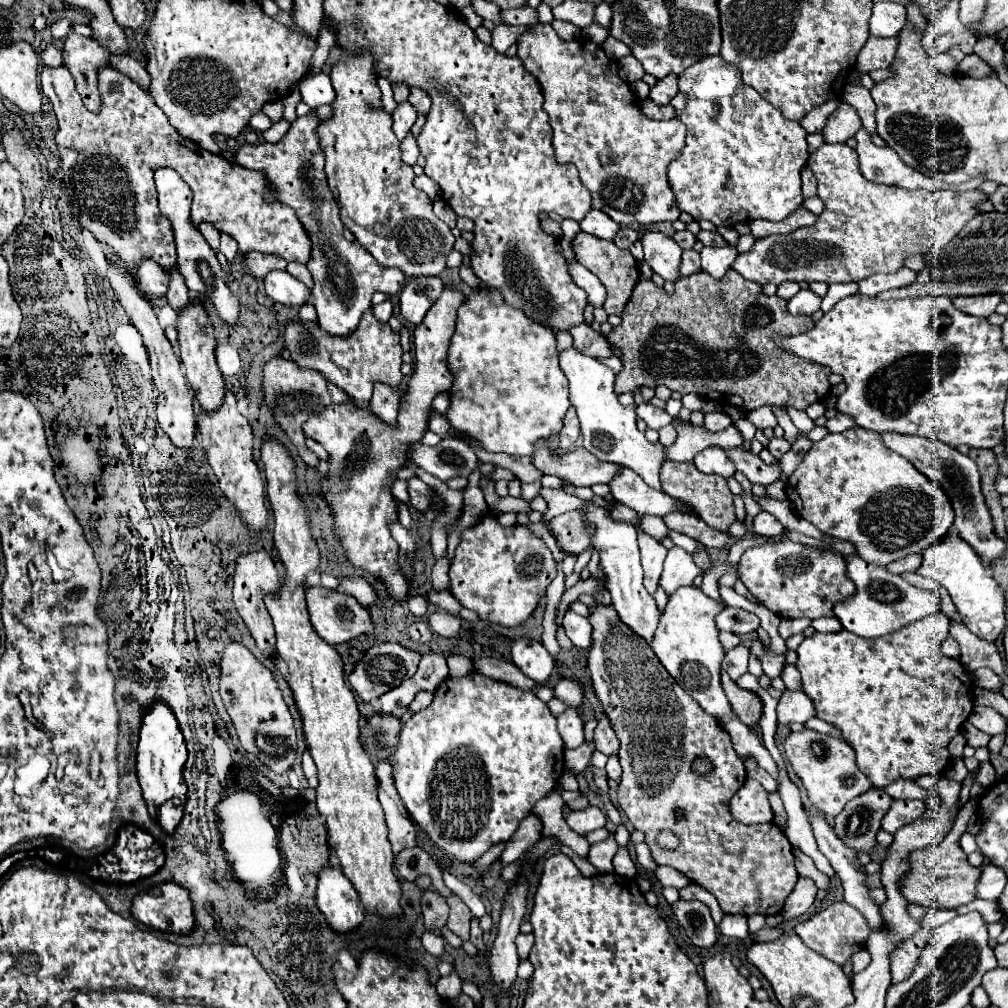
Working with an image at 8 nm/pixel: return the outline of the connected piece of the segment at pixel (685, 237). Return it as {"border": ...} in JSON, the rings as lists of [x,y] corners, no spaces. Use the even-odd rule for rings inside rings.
{"border":[[[690,230],[676,232],[672,238],[674,238],[674,240],[680,244],[680,248],[682,248],[682,250],[688,250],[688,248],[692,248],[692,246],[694,246],[694,242],[696,242],[696,236],[694,236]]]}

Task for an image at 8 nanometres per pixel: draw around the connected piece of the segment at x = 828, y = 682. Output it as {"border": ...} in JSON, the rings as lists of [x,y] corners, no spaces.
{"border":[[[938,610],[932,616],[916,620],[900,632],[878,636],[876,640],[860,640],[850,632],[820,634],[804,638],[798,646],[796,668],[802,674],[802,688],[814,702],[816,716],[842,732],[842,738],[856,752],[856,764],[874,786],[888,786],[898,778],[918,778],[924,774],[942,776],[950,754],[946,750],[950,738],[960,730],[962,722],[970,716],[972,704],[972,678],[968,670],[944,656],[940,644],[948,638],[950,620]]]}

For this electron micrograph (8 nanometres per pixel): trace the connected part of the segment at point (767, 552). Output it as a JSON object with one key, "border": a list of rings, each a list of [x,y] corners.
{"border":[[[762,544],[748,548],[740,558],[740,580],[766,608],[780,618],[820,618],[834,616],[834,602],[854,594],[854,584],[846,574],[846,560],[840,554],[794,544]]]}

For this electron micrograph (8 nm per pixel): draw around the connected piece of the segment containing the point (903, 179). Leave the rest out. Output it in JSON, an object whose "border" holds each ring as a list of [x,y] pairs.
{"border":[[[862,128],[856,132],[854,138],[858,140],[856,152],[860,158],[860,170],[868,180],[876,184],[892,184],[900,188],[926,188],[926,190],[956,188],[942,180],[930,180],[928,176],[906,166],[892,148],[874,146],[870,142],[868,132],[864,132]]]}

